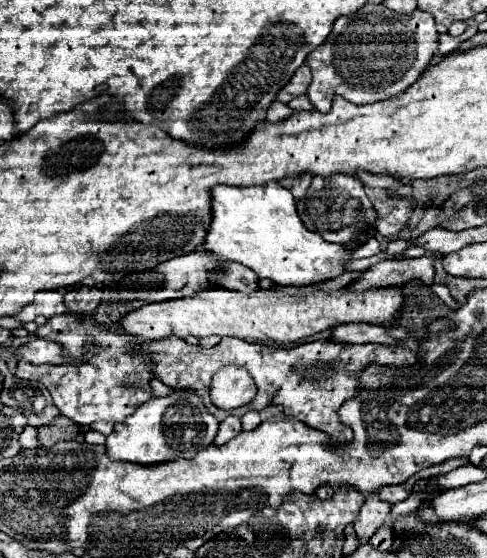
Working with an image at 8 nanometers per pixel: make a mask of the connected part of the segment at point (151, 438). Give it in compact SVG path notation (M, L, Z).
M174 391L168 397L150 399L148 403L140 405L134 415L116 423L114 431L106 437L106 455L112 461L132 461L140 465L158 465L174 459L194 459L198 451L212 445L216 431L218 431L218 421L214 419L214 415L208 415L208 411L204 411L202 399L194 391Z

